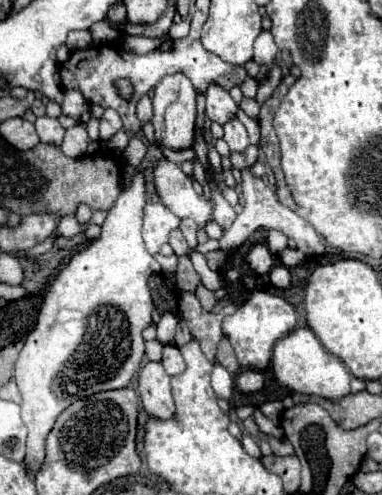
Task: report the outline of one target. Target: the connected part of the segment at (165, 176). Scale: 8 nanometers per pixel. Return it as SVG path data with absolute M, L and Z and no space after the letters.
M161 160L155 168L155 186L161 202L179 218L193 218L205 226L213 220L213 200L193 190L191 178L171 160Z

